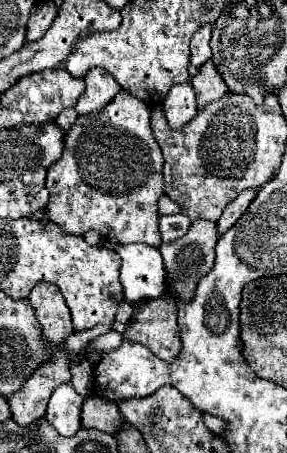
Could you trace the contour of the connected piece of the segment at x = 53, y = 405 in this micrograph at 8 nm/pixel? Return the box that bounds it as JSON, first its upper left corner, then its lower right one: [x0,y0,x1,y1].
[46,383,84,437]

